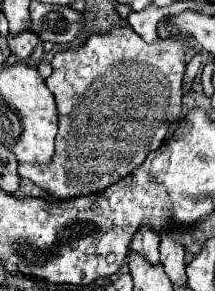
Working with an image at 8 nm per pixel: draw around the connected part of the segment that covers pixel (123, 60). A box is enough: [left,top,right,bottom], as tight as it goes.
[19,25,185,199]

